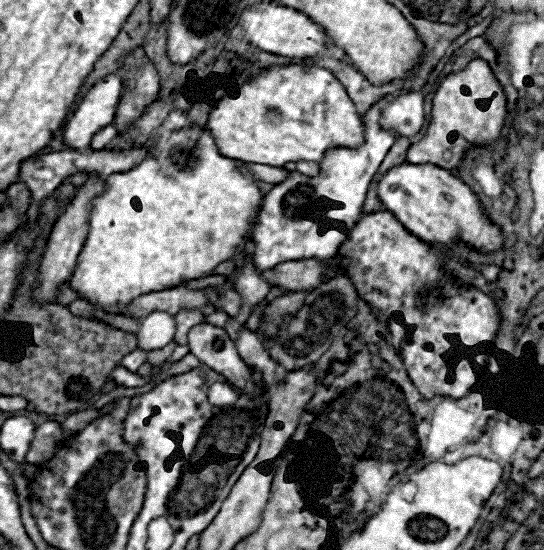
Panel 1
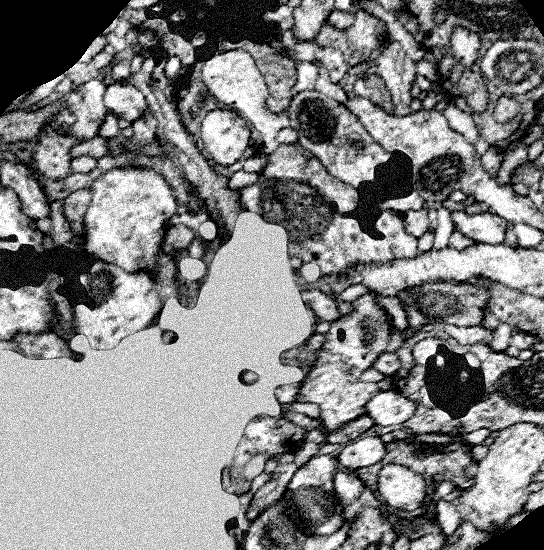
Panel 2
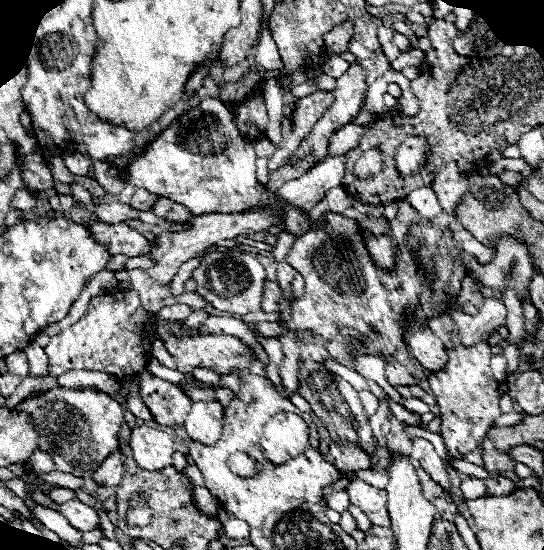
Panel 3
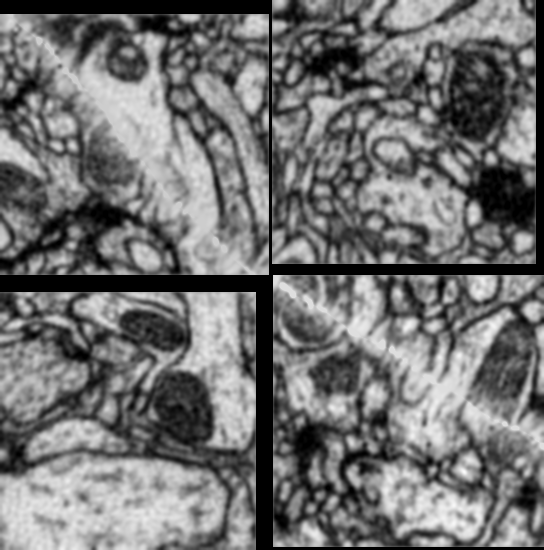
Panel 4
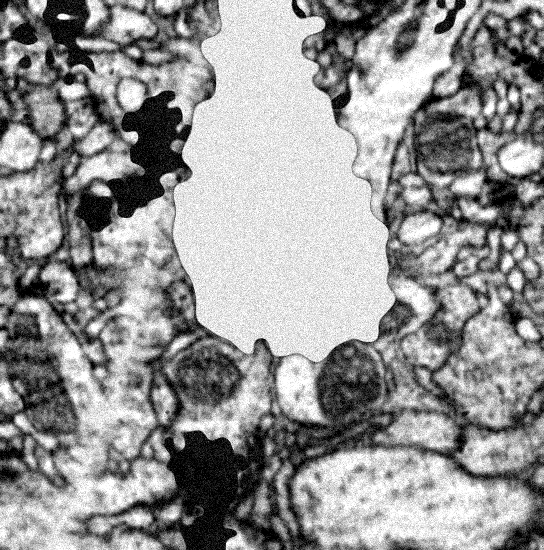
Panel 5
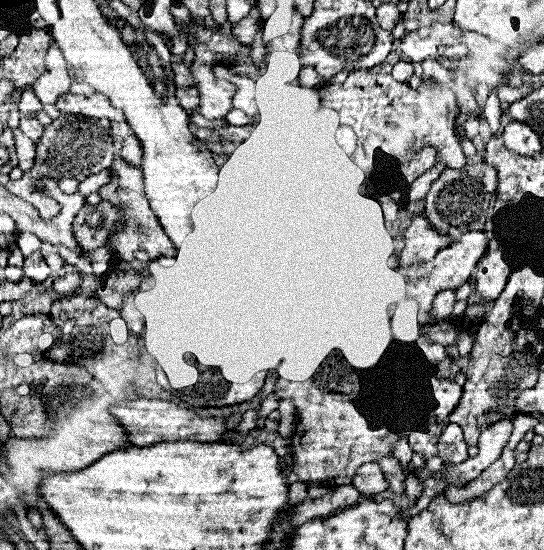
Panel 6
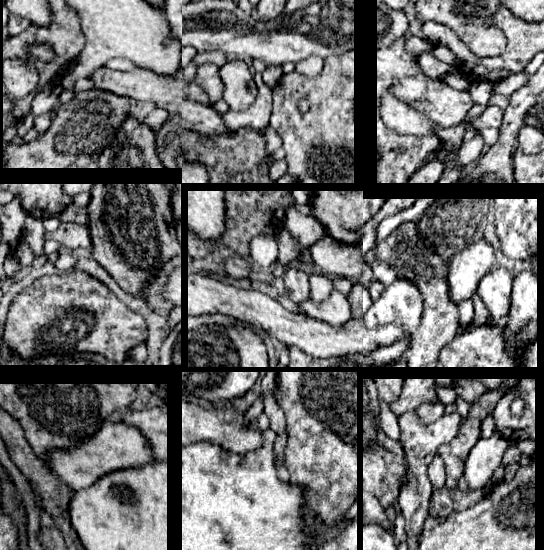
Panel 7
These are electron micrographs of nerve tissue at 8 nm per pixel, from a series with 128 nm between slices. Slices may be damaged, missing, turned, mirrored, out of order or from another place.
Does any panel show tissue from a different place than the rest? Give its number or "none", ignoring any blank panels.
1

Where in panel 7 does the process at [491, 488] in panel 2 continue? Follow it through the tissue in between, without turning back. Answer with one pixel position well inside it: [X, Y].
[532, 141]

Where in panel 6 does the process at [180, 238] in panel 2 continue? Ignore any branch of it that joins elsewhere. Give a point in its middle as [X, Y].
[90, 335]

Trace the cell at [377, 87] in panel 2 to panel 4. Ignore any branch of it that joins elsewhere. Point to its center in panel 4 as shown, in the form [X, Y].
[183, 99]

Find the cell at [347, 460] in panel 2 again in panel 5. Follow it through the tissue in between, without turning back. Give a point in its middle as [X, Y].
[58, 279]

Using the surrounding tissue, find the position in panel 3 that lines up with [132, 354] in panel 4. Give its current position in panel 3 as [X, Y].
[284, 127]

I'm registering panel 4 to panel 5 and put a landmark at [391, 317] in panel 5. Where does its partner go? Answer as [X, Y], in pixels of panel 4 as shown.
[149, 331]

